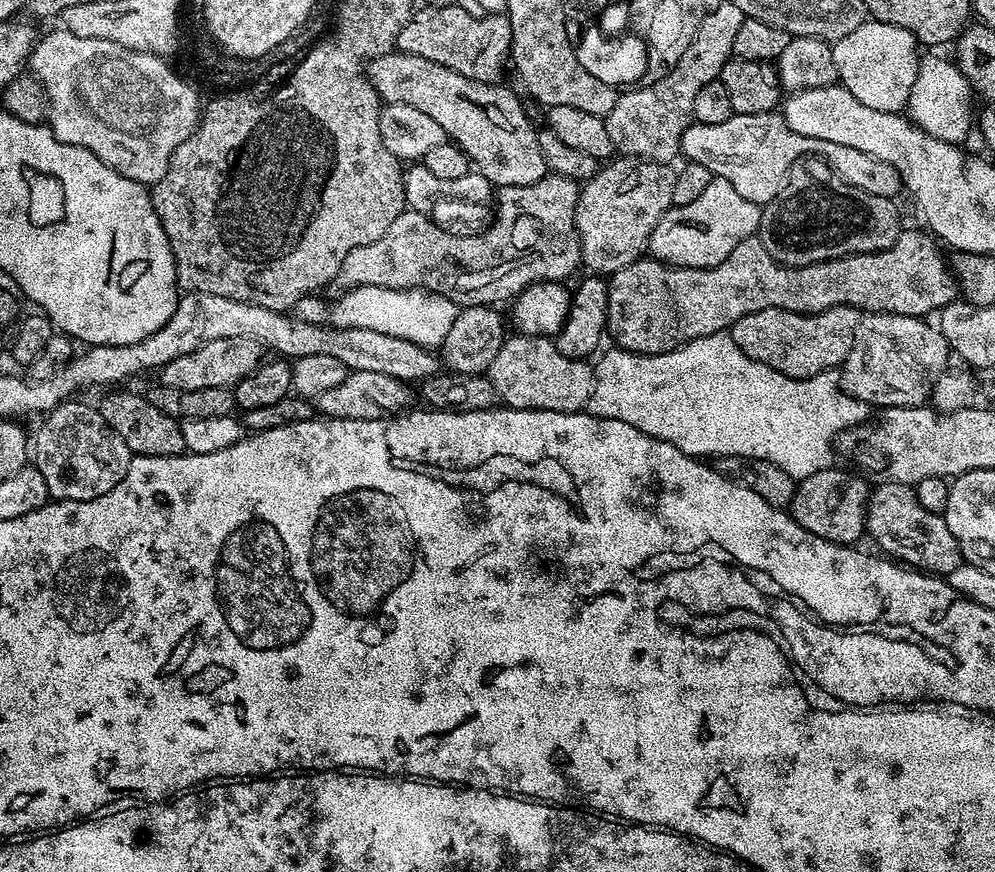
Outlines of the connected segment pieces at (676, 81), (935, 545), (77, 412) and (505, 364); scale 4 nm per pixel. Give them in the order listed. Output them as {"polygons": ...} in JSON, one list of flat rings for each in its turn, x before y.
{"polygons":[[[730,2,705,11,690,46,686,46,686,54,682,54,680,61,665,76,617,95,614,110,610,110,604,121,612,147,620,156,672,162,675,156,681,155,682,134,693,123,694,97,698,95,698,90,702,90,702,86,706,86,706,82,720,79,722,66,733,59,734,34,738,34,744,20,742,10]],[[895,482,881,485,881,488,873,487,868,497,868,517,864,523,867,535,872,535,873,542,881,548,879,551,893,561,903,562,925,574,947,578,962,563,962,557,943,515,926,510,922,502,918,502,915,487]],[[69,398,60,403,43,417,44,420,34,432,34,467,46,478,46,490,53,501,58,500,93,500,118,486,122,478,126,478,126,470,130,466,133,453,118,438,118,434,102,418,99,407,79,404,79,399]],[[512,334,505,339,502,350,498,350,494,362,490,362,486,375,497,397,507,407,555,412,587,409,596,381,593,365,588,360,566,358,566,354,558,350,555,339,523,334]]]}

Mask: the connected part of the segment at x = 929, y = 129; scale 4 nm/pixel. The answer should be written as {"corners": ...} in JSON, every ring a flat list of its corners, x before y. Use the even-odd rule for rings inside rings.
{"corners":[[925,55,917,66,917,78,910,91,906,115,926,134,960,146,965,143,963,140,967,138,968,131,971,128,973,131,974,128,972,100,974,101,973,90,955,62,951,59,943,60,940,56]]}

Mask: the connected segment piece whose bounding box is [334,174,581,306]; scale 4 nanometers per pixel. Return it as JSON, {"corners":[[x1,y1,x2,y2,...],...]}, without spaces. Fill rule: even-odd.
{"corners":[[551,174,543,176,538,182,534,182,530,186,506,186,499,189,495,193,494,219,491,225,479,232,476,236,459,236,458,234,450,234,446,230,442,230,429,218,420,212,405,210,402,214,398,214,398,218,394,218,394,222,390,222,390,226,386,230,386,234,382,238,378,238,378,242,370,242,366,246,358,246,354,250,350,250,350,254,346,254,346,258,342,262,342,266,338,270,334,284,340,287,340,290,349,290,358,287,378,286,390,287,398,289,424,288,426,291,434,291,446,298,452,299,459,306,500,306,503,300,511,301,528,289,532,284,546,284,549,282,567,281,567,276,571,274,575,268,581,267,580,263,580,239,578,238,578,230,576,229,576,207,578,206,578,198,580,197,581,185,570,178,562,178,561,176,553,176]]}

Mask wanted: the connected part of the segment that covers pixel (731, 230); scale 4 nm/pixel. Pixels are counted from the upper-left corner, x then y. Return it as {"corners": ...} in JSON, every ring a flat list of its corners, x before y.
{"corners":[[715,178,706,186,706,191,694,202,686,202,686,206,671,207,658,226,654,226,654,234,648,239,648,252,663,264,673,264,675,268,713,268,718,266,746,238,757,235,760,227,761,205,750,202,730,186,730,182]]}

